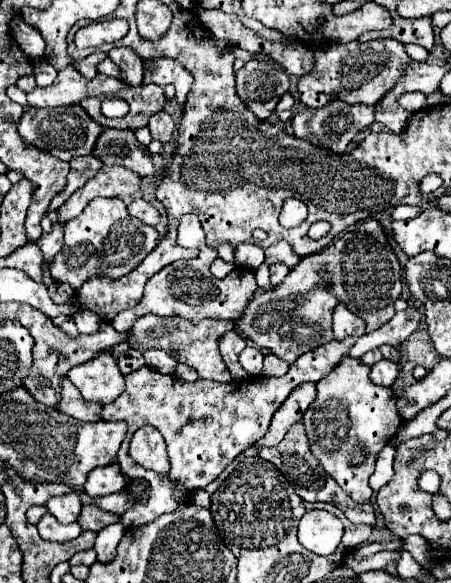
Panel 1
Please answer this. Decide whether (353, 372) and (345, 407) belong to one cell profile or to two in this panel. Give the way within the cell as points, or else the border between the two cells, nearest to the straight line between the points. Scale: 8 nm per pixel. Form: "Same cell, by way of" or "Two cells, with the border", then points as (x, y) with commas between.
Same cell, by way of (342, 389)

